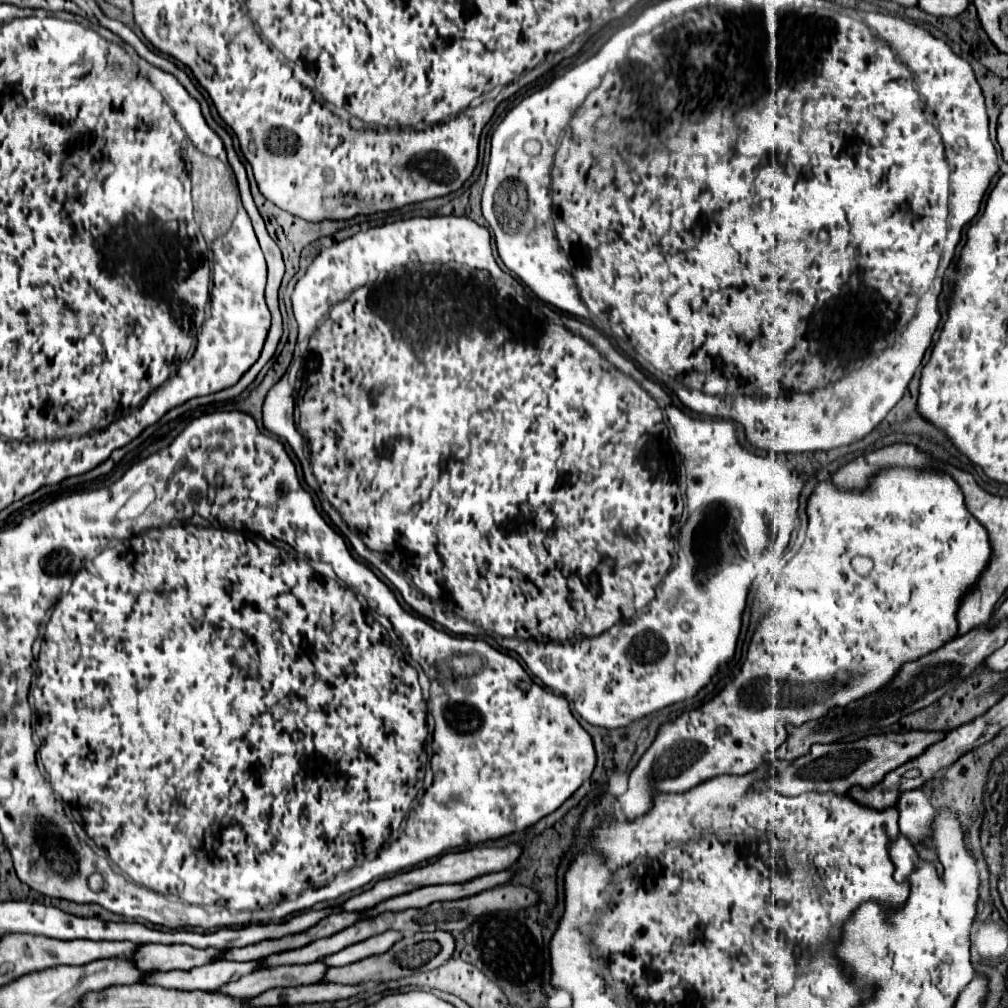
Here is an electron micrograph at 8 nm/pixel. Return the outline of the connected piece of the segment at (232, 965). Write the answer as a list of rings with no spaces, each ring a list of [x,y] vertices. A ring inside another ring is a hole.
[[[216,960],[214,964],[206,964],[206,968],[190,968],[190,972],[170,970],[170,972],[154,972],[154,980],[146,980],[146,984],[158,984],[164,988],[180,988],[180,990],[216,990],[228,982],[238,980],[244,974],[256,970],[256,962],[228,962]]]

